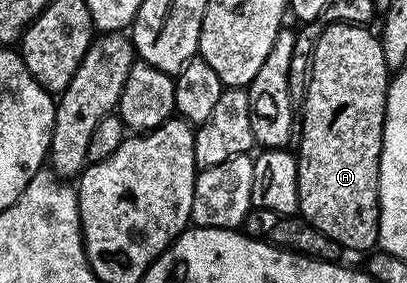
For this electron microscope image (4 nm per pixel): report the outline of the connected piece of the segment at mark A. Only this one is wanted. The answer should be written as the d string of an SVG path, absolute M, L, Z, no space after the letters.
M328 22L315 39L311 69L302 95L301 129L297 134L297 184L299 214L306 222L325 232L327 238L337 240L340 248L370 251L370 246L374 247L379 241L379 157L383 147L389 71L378 37L365 27L353 22Z

